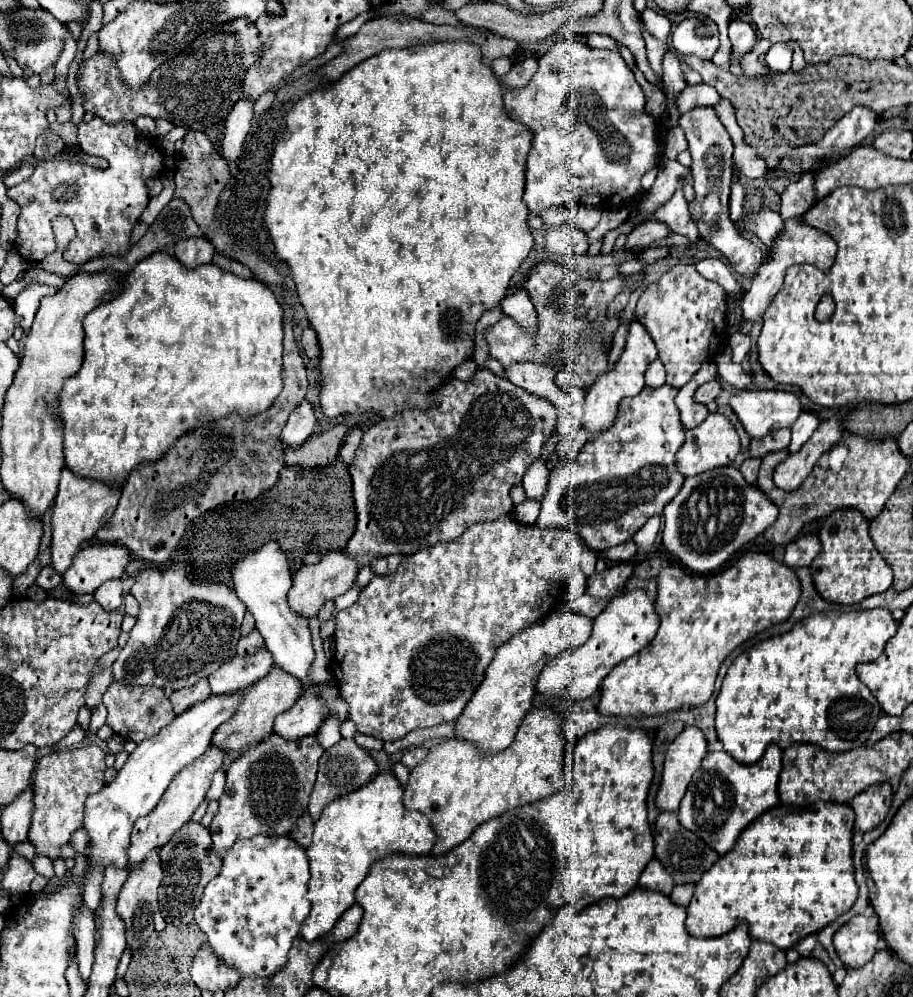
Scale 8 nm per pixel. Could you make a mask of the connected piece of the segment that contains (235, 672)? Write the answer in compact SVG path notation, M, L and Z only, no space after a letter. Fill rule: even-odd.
M262 648L254 656L234 656L224 662L216 672L208 676L208 684L212 694L230 694L240 688L252 686L256 680L264 678L272 668L272 656L266 648Z

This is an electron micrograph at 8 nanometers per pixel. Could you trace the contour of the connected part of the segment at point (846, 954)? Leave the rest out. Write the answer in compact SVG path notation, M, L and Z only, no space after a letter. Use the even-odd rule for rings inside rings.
M854 916L834 934L834 950L844 968L860 968L876 954L876 942L880 938L878 918Z

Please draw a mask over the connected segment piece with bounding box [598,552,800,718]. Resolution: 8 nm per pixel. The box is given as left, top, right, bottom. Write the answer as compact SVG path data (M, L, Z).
M744 552L732 566L720 570L720 572L714 572L714 574L688 574L682 566L668 566L664 570L658 572L656 576L656 614L660 618L660 628L658 628L658 634L654 636L654 640L642 650L638 652L636 656L628 658L626 662L622 662L620 666L616 666L602 682L600 686L600 702L598 702L598 712L602 716L634 716L634 718L640 718L640 716L662 716L662 714L668 714L668 712L674 712L674 710L680 710L680 708L694 708L694 706L700 706L700 704L706 704L706 700L712 696L714 692L714 682L716 682L716 676L718 676L718 670L720 670L720 664L726 660L726 656L738 648L742 642L746 642L748 638L752 638L754 634L770 628L772 624L780 624L784 620L788 620L788 616L792 614L798 598L800 598L800 582L796 578L796 574L792 572L792 568L788 568L786 564L782 562L776 562L774 558L770 558L768 554L764 552Z

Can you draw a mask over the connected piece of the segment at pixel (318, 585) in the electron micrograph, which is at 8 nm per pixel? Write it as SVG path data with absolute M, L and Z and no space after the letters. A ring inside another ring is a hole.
M328 552L318 564L304 564L294 576L292 576L292 588L288 590L288 604L292 612L298 616L310 620L320 612L326 600L334 600L340 594L344 594L358 576L358 562L348 558L344 552Z

